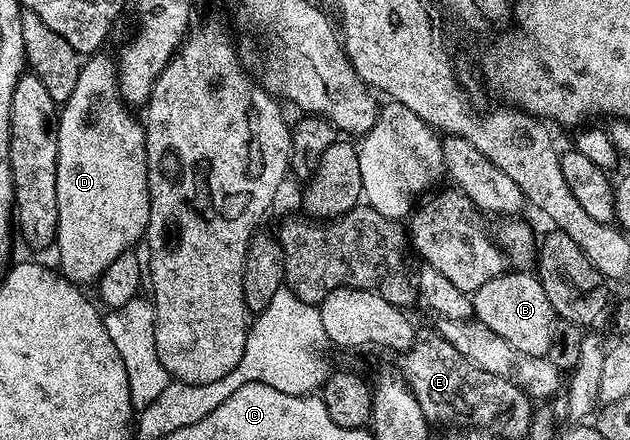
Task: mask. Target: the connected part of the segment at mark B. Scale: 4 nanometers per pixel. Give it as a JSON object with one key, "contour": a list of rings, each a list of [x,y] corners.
{"contour":[[[526,269],[507,270],[485,281],[472,298],[478,322],[488,325],[492,333],[500,333],[500,337],[504,337],[512,349],[520,349],[520,353],[529,355],[546,356],[556,314],[537,274]]]}

